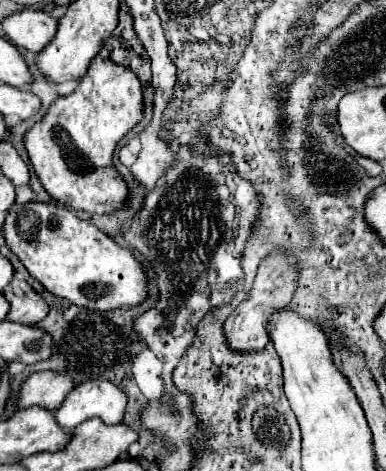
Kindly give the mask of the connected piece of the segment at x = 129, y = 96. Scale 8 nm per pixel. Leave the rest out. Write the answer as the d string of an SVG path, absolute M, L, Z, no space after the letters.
M96 55L92 59L92 65L88 67L86 75L80 79L78 87L66 95L58 97L46 111L46 115L34 123L32 129L24 133L24 147L28 151L32 169L42 183L44 191L60 205L76 211L88 211L88 213L110 213L128 197L128 189L124 179L120 179L114 163L112 153L122 135L132 131L136 123L142 119L142 87L138 77L126 69L120 63L114 63L110 59L102 59Z

